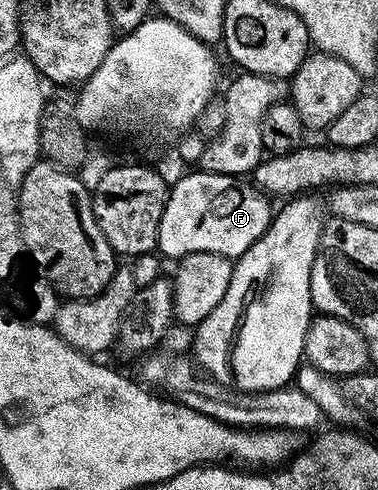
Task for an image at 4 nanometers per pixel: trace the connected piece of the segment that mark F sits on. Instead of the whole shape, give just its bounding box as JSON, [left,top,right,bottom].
[158,172,273,260]

